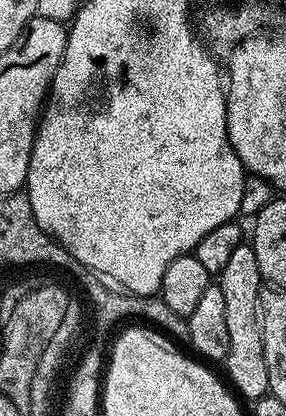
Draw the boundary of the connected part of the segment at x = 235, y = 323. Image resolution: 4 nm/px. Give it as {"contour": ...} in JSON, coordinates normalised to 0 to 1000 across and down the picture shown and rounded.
{"contour":[[[843,587],[818,596],[790,644],[776,644],[762,661],[762,685],[790,719],[790,791],[804,796],[804,846],[783,861],[776,887],[797,897],[794,916],[843,959],[909,959],[941,945],[944,894],[930,885],[930,846],[909,786],[902,615],[888,615],[878,587]]]}

